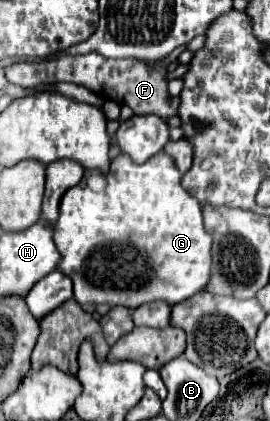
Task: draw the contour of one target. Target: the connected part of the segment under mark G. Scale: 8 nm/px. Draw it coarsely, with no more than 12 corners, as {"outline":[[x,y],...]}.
{"outline":[[160,152],[60,200],[78,304],[204,290],[202,206]]}

